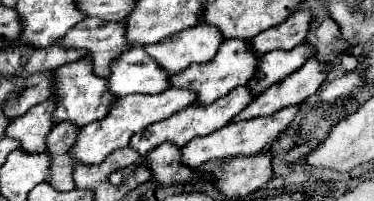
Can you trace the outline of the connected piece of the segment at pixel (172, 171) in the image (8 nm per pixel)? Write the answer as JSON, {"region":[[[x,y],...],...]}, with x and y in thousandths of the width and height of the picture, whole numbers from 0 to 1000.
{"region":[[[436,711],[393,761],[393,811],[404,811],[404,900],[425,920],[489,920],[521,881],[521,851],[479,811],[484,751],[457,711]]]}

